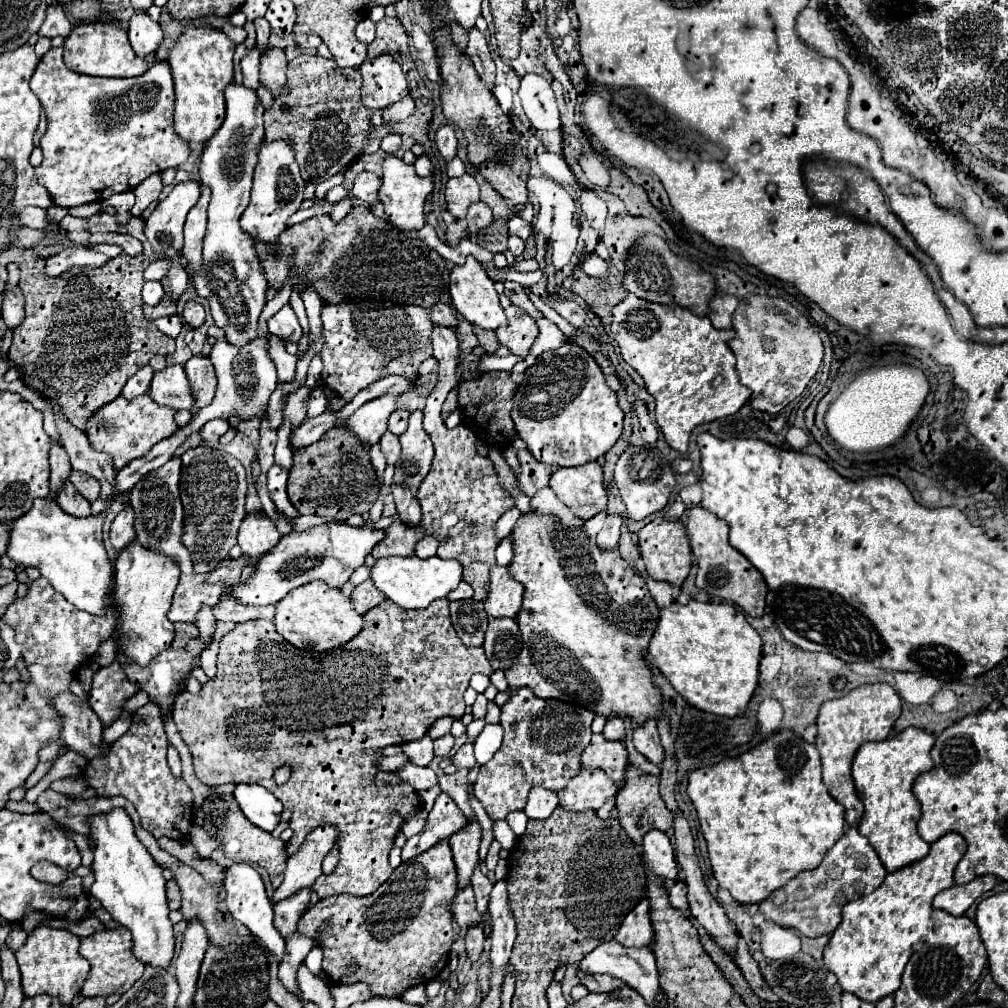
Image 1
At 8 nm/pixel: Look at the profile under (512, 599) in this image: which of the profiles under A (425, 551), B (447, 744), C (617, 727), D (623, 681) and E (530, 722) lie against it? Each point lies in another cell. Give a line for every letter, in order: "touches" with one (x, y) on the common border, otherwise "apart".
A: apart
B: apart
C: apart
D: touches (523, 590)
E: apart

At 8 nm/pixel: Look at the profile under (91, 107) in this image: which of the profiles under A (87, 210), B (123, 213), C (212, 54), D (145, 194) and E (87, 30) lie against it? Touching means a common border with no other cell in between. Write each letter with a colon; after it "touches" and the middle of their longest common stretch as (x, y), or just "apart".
A: touches (84, 203)
B: touches (116, 193)
C: touches (173, 106)
D: touches (144, 179)
E: touches (97, 75)

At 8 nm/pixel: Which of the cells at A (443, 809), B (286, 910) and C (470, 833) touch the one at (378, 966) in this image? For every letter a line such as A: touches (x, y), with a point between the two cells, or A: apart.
A: touches (426, 850)
B: touches (300, 917)
C: touches (454, 864)

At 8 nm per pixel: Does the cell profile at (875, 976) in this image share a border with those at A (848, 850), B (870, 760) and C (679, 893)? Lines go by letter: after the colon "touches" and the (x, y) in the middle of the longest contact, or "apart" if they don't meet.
A: touches (855, 899)
B: touches (912, 862)
C: apart

